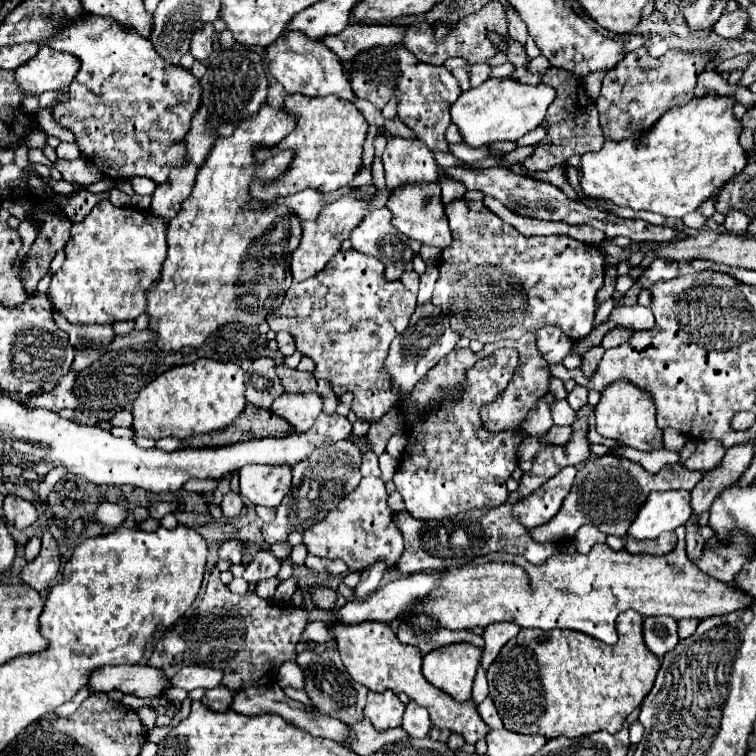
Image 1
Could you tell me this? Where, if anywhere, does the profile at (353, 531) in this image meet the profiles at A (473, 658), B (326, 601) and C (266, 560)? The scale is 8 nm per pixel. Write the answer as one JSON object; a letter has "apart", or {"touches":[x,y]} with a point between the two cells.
{"A":"apart","B":"apart","C":"apart"}

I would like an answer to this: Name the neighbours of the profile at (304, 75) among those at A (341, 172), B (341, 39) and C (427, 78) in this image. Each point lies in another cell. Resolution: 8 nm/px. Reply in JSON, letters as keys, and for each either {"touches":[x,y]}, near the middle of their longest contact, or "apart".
{"A":{"touches":[321,96]},"B":{"touches":[332,51]},"C":{"touches":[350,85]}}

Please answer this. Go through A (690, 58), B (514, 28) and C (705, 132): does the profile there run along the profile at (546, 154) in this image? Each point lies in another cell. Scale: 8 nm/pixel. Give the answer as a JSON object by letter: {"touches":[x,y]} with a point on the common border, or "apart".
{"A":{"touches":[598,119]},"B":{"touches":[516,41]},"C":{"touches":[596,150]}}

